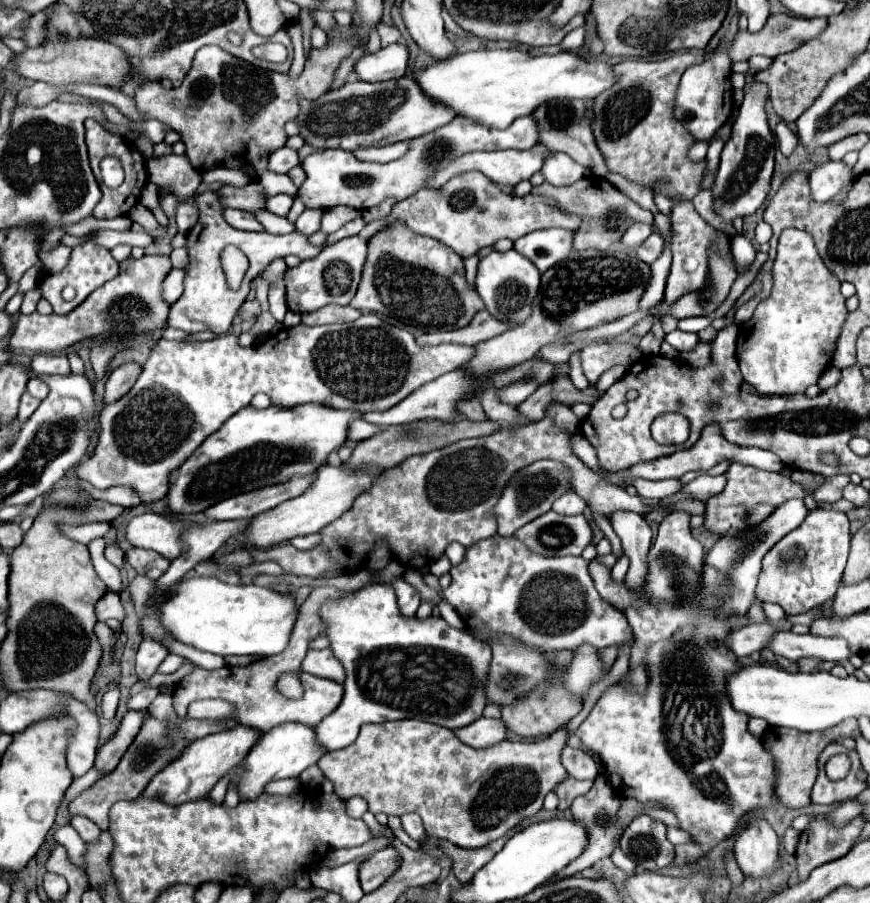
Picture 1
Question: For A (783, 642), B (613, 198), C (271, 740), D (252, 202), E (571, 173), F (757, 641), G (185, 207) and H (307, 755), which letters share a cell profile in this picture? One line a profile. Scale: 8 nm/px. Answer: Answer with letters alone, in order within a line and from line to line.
A
B
C H
D
E
F
G

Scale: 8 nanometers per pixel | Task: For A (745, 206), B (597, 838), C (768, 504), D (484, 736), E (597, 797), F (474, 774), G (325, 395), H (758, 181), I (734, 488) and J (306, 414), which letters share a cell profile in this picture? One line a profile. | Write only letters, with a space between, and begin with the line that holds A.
A H
B E
C I
D
F
G
J

